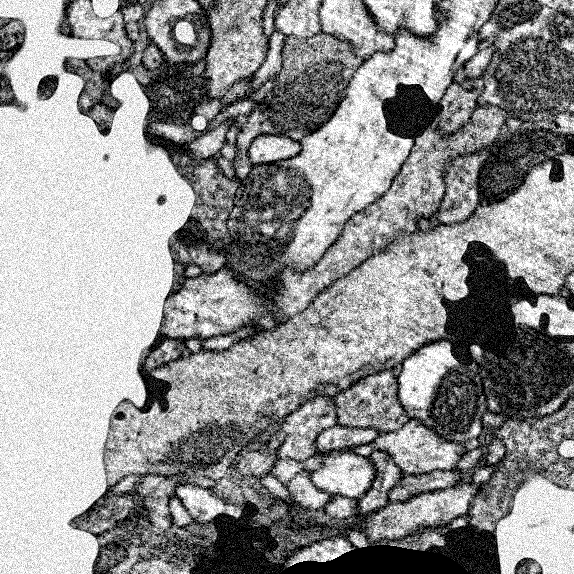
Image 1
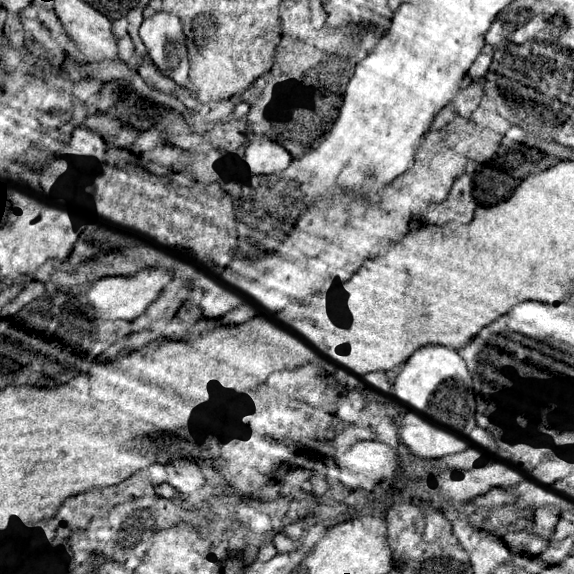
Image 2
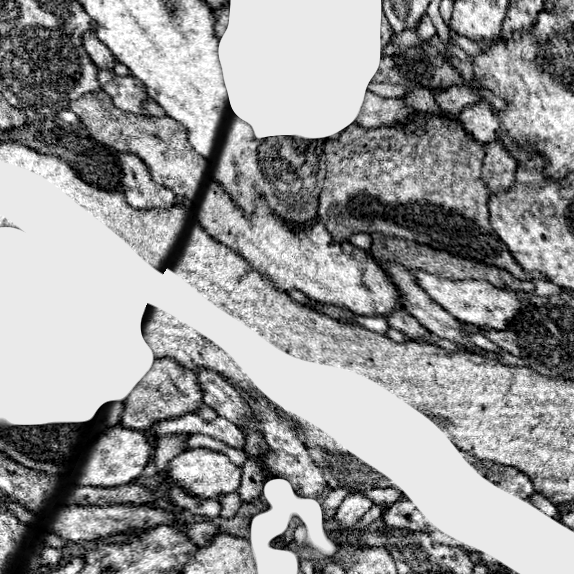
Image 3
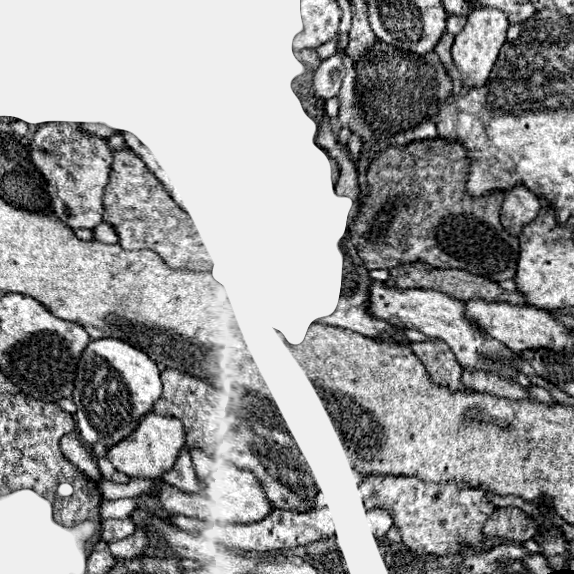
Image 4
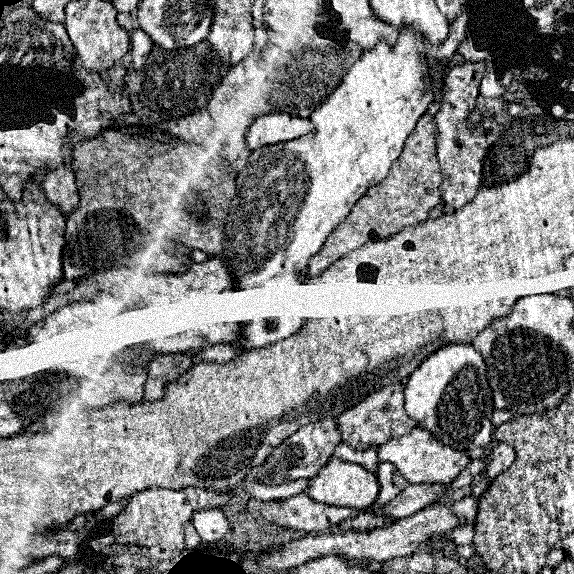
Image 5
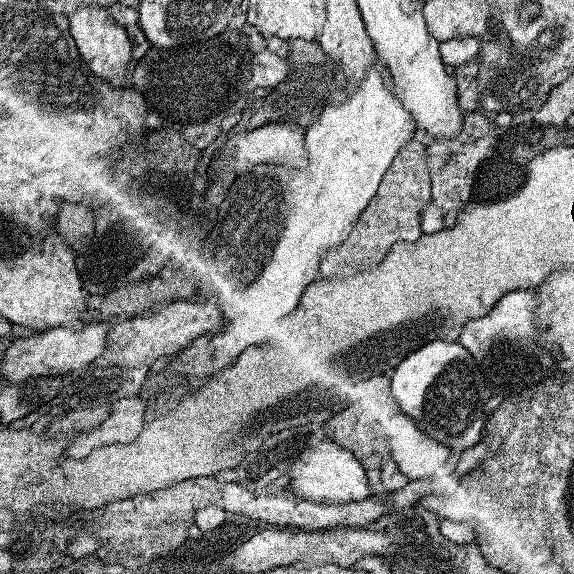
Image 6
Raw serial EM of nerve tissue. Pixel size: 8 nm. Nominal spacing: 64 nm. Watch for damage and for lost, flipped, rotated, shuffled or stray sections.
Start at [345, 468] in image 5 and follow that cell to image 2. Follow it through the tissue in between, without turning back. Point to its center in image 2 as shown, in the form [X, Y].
[368, 464]

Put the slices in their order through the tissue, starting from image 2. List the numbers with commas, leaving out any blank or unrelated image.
2, 3, 1, 5, 4, 6

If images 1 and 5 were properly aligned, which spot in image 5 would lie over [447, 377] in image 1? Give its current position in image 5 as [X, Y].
[453, 379]

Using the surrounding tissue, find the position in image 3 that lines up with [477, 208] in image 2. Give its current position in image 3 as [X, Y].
[119, 190]

